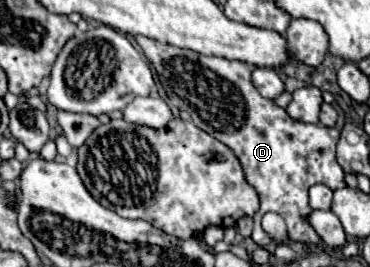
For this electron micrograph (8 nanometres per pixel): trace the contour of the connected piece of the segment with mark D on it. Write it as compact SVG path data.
M136 36L136 42L156 68L164 92L170 98L168 104L188 112L198 128L226 144L238 156L248 184L254 186L260 196L260 208L252 216L252 240L258 246L268 246L272 242L260 228L260 218L266 212L276 212L286 220L294 242L318 244L320 236L308 222L312 212L308 206L308 188L312 184L326 184L336 190L346 184L344 170L338 166L334 154L340 130L290 118L284 108L274 104L274 100L258 94L250 82L250 68L244 62L204 56L170 44L158 44L146 36Z

